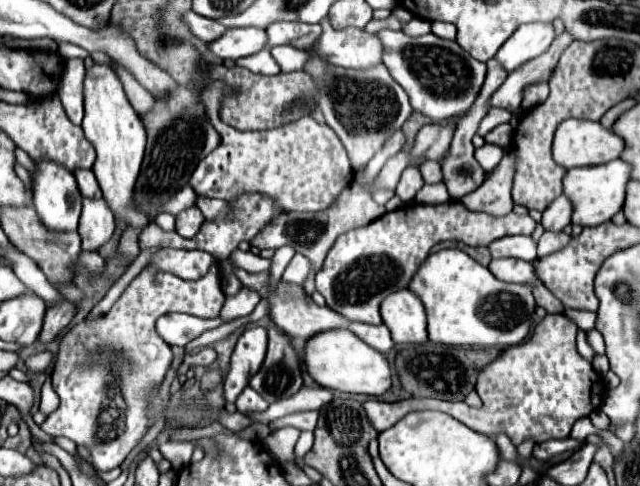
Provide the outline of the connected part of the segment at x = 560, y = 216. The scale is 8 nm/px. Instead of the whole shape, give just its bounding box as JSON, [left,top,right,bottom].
[541,195,573,231]

